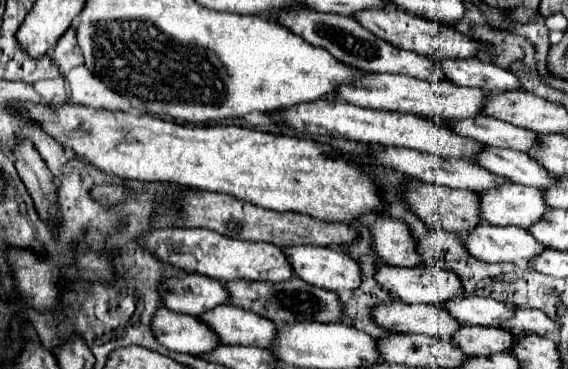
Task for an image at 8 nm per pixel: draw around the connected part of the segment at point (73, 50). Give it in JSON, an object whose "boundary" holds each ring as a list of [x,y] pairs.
{"boundary":[[[69,27],[67,33],[63,33],[63,37],[59,39],[59,43],[55,45],[55,49],[51,53],[51,59],[59,65],[59,69],[63,73],[69,73],[73,67],[83,65],[83,55],[77,45],[75,27]]]}

